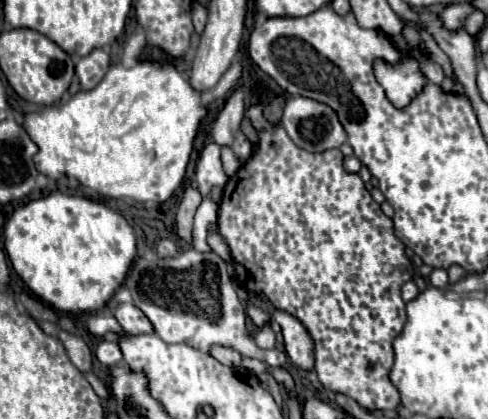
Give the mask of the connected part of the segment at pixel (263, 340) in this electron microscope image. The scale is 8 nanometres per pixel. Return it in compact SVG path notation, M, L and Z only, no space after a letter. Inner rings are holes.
M269 319L269 323L265 323L261 329L259 329L259 333L257 333L257 337L255 337L255 343L261 347L261 349L273 349L275 347L275 331L271 329L271 323L273 323L273 319Z

